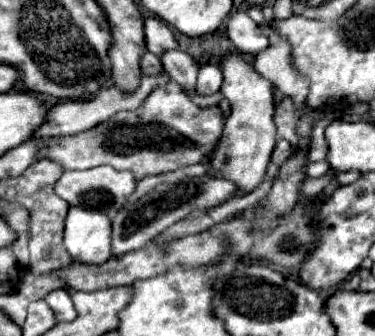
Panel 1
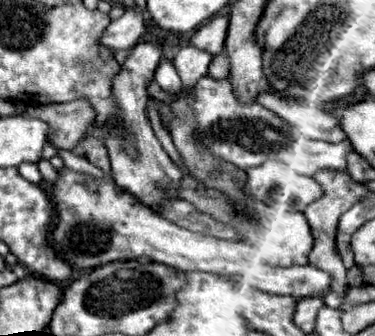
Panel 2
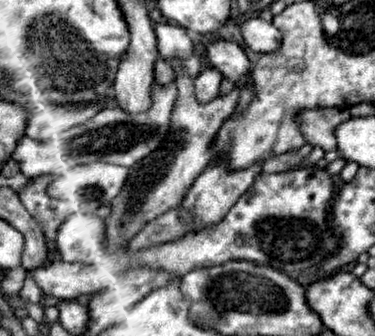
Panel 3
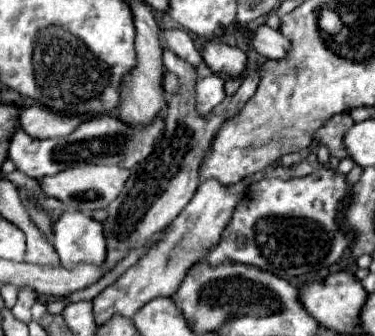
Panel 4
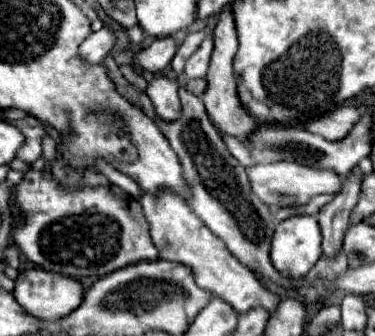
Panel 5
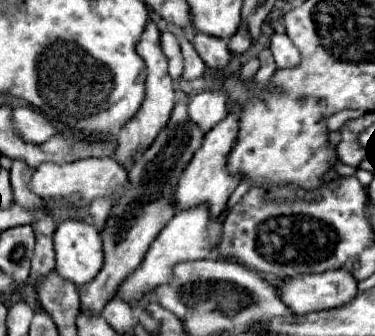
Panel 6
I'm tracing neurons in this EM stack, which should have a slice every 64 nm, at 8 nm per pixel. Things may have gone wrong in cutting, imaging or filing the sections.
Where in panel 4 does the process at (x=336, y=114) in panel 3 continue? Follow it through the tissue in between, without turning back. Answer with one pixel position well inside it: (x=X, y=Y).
(x=332, y=133)

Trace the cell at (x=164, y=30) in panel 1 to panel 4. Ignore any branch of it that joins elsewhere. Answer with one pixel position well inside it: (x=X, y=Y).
(x=175, y=41)

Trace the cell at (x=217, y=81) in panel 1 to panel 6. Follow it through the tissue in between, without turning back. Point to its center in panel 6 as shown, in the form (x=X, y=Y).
(x=208, y=109)

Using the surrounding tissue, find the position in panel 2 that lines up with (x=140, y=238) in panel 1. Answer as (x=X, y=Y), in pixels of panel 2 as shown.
(x=237, y=233)

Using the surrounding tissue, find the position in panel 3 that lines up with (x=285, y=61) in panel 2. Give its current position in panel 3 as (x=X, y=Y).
(x=90, y=62)

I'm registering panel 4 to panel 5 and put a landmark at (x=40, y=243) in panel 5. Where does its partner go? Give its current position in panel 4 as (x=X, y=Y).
(x=334, y=243)

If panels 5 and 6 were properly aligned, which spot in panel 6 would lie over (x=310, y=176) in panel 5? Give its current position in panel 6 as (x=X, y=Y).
(x=64, y=176)

